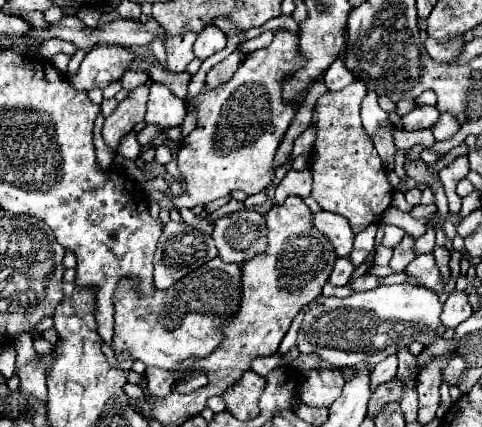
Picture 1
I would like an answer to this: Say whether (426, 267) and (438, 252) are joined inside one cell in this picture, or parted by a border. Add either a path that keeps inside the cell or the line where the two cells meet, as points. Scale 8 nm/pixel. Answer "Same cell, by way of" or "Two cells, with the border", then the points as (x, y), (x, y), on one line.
Two cells, with the border (432, 253), (437, 264), (437, 267), (439, 268), (439, 271), (441, 273), (441, 281), (444, 284)

